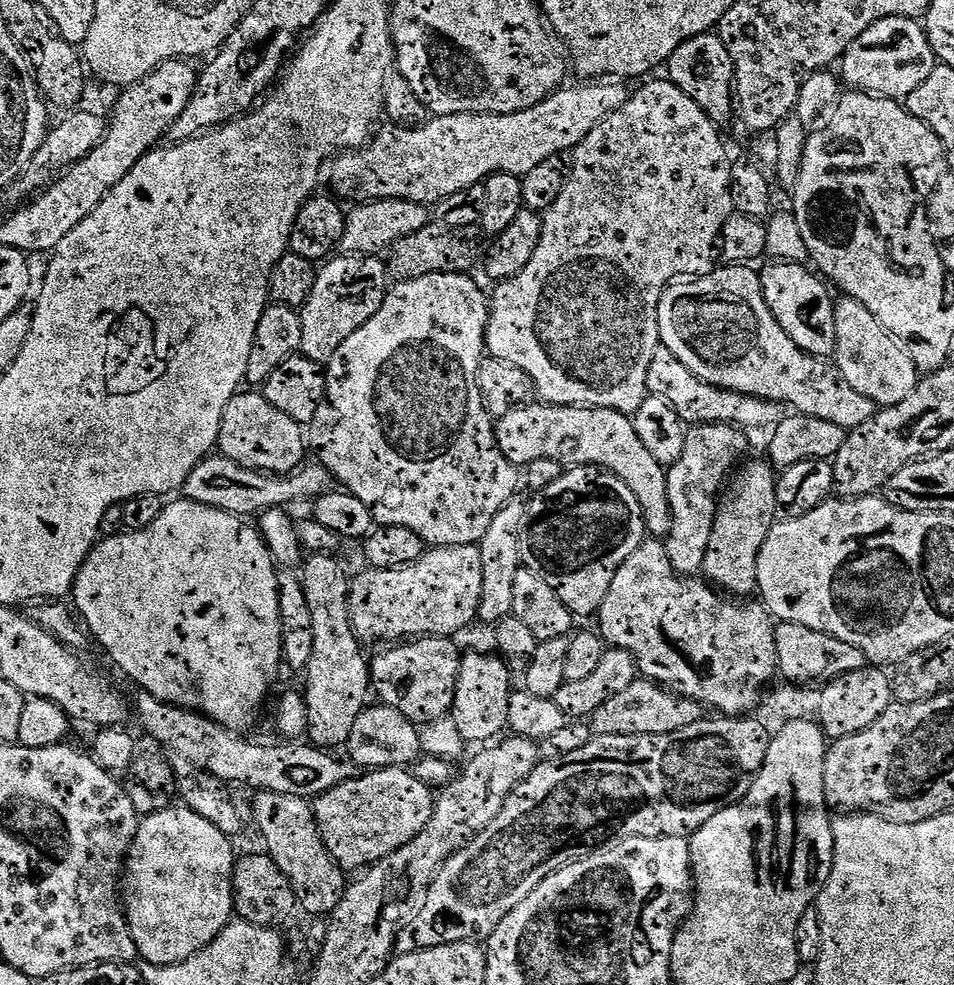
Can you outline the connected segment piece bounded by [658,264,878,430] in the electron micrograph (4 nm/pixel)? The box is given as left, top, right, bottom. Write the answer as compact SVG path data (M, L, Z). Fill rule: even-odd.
M720 266L706 276L665 288L658 306L661 345L671 350L682 366L716 388L783 404L846 430L862 426L877 412L877 405L858 394L835 363L808 355L792 341L766 306L760 272L752 268Z

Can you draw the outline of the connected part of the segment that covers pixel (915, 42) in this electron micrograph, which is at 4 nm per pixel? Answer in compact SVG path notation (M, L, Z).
M891 16L874 22L874 26L866 30L866 34L862 34L844 51L842 80L849 89L870 92L873 96L907 98L911 92L918 90L918 86L922 86L922 82L926 82L926 78L930 78L930 70L934 70L937 63L936 51L930 46L923 23L920 20Z

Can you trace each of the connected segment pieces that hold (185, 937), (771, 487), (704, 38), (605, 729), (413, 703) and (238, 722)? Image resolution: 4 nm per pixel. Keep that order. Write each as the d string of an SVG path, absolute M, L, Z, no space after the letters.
M169 806L158 813L151 813L149 816L143 817L139 821L136 836L132 840L132 847L128 849L122 869L122 907L130 926L130 934L134 938L134 946L143 963L168 966L182 962L212 942L216 935L233 919L232 871L235 870L238 856L237 853L232 853L232 844L233 841L229 836L222 834L222 830L218 830L218 826L214 826L214 822L206 822L206 818L202 818L202 814L194 814L194 810L183 806Z
M763 459L750 460L731 477L730 483L723 489L716 506L714 530L710 533L710 546L706 546L706 558L702 569L703 575L721 593L732 598L748 598L751 597L748 596L751 592L757 591L758 554L773 524L778 520L777 473L771 463Z
M703 32L700 36L690 38L674 50L666 65L667 79L673 80L681 90L690 94L698 106L717 125L724 126L728 119L734 116L734 85L736 82L736 67L730 58L730 50L722 43L719 35Z
M638 678L614 694L590 717L592 732L597 736L629 736L630 734L670 734L682 730L682 726L694 726L694 722L705 719L706 708L697 700L680 696L656 684L652 680Z
M422 636L409 639L407 642L388 646L385 652L380 652L370 660L370 671L372 674L372 688L380 695L379 699L388 707L398 710L407 720L411 720L417 726L423 726L443 720L451 713L456 683L460 673L460 658L462 648L456 645L455 639L446 636Z
M176 499L173 504L166 505L145 528L140 528L137 532L120 532L117 536L105 535L84 559L70 596L71 599L76 599L75 611L86 625L91 639L95 643L97 640L104 647L105 654L137 684L135 686L137 689L146 691L167 704L177 704L179 708L202 712L223 728L248 730L244 728L255 726L256 719L259 718L260 711L268 700L268 691L271 690L276 675L282 671L284 656L282 618L279 617L278 565L260 532L253 525L251 528L248 525L251 523L245 517L236 516L233 512L223 512L193 500Z

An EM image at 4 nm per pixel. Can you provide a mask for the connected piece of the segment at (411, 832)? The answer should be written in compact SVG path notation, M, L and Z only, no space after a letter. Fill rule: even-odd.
M397 766L394 768L377 768L375 770L365 771L363 774L357 775L351 780L347 780L344 784L334 786L334 790L330 790L326 794L315 797L314 811L316 813L316 825L322 834L322 842L330 850L330 854L336 859L336 863L345 870L351 868L360 868L356 870L364 870L369 866L378 863L382 858L386 858L394 850L398 850L402 846L406 846L406 842L410 842L414 838L418 838L418 834L422 834L422 830L426 826L426 822L430 822L430 814L434 803L434 792L427 784L423 784L419 778L413 776L411 771L405 770L403 767Z

